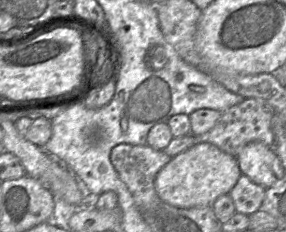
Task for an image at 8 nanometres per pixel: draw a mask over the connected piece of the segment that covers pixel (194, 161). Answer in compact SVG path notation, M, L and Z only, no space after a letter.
M203 142L172 157L158 172L154 187L158 197L174 207L212 207L217 198L230 193L241 175L236 157L216 145Z

